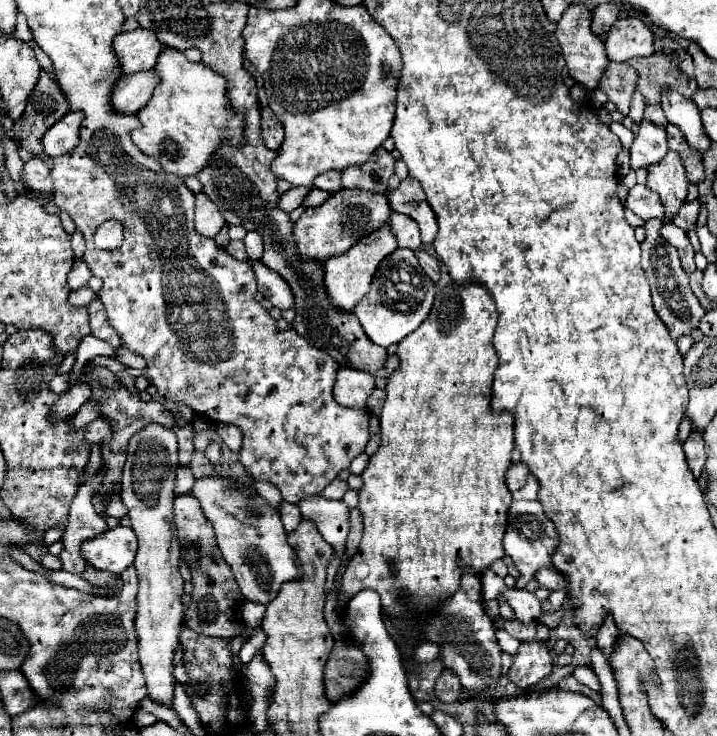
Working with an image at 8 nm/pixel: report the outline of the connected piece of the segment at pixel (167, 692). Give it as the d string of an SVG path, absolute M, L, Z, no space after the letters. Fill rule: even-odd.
M146 425L140 433L130 439L126 465L122 473L122 501L128 507L128 517L132 529L138 537L138 553L134 567L140 577L138 589L138 615L136 615L136 633L138 633L138 653L140 663L148 681L150 699L158 705L172 707L174 691L174 649L178 645L182 629L182 593L184 579L178 571L180 561L180 543L176 537L174 525L174 483L178 467L178 441L172 429L162 425Z

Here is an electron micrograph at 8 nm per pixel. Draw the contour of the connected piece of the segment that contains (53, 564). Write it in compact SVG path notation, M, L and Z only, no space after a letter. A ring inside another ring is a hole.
M44 546L40 547L40 550L42 551L40 559L42 567L48 567L50 571L56 571L56 569L62 569L62 565L60 565L60 559L58 559L56 555L51 555L47 550L47 548L44 548Z

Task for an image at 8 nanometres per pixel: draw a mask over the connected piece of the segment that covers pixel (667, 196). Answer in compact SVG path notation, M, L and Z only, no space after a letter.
M668 151L666 157L658 165L646 167L648 177L646 185L656 191L666 205L666 221L672 221L674 213L680 209L680 205L686 201L686 191L688 191L688 177L684 173L682 161L678 153Z

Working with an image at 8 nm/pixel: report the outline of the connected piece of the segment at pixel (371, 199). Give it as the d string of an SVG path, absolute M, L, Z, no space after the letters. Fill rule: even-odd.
M340 189L320 207L308 207L294 223L298 251L304 259L326 261L332 255L346 253L358 239L382 227L390 219L390 205L382 193L362 189Z

